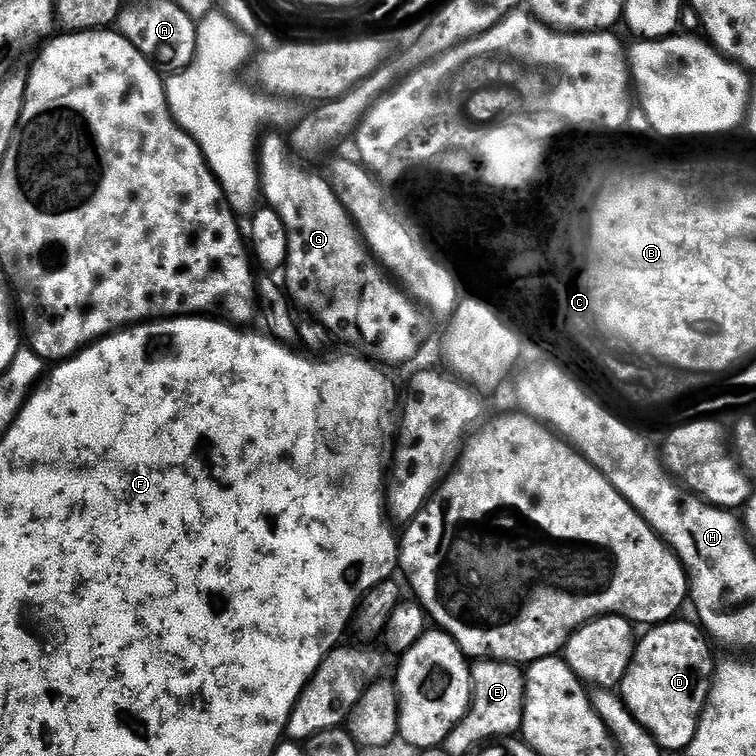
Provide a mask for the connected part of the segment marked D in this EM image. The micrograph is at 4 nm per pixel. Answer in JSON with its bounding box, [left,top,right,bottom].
[618,618,714,753]

